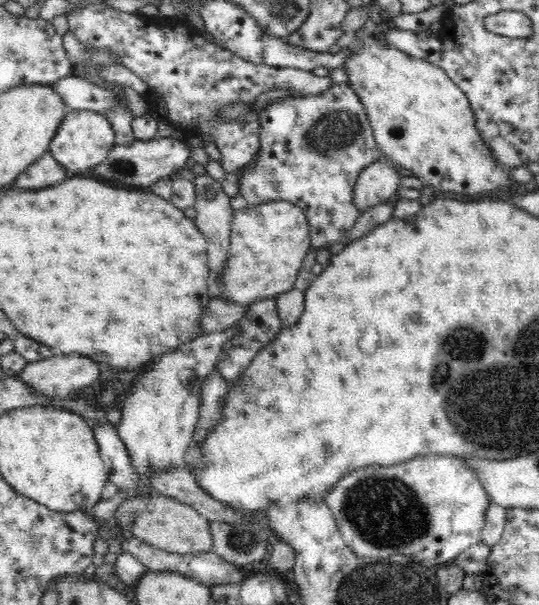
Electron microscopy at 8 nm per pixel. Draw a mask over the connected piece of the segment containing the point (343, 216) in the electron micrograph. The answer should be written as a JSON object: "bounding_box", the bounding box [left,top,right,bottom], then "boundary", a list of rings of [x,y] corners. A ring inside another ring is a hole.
{"bounding_box":[238,82,382,252],"boundary":[[[346,82],[316,95],[276,99],[260,113],[260,127],[260,148],[247,167],[239,170],[238,193],[250,205],[283,200],[299,206],[308,219],[310,249],[315,252],[320,248],[335,251],[346,245],[350,231],[364,212],[355,205],[356,181],[363,169],[382,156],[359,95]]]}

